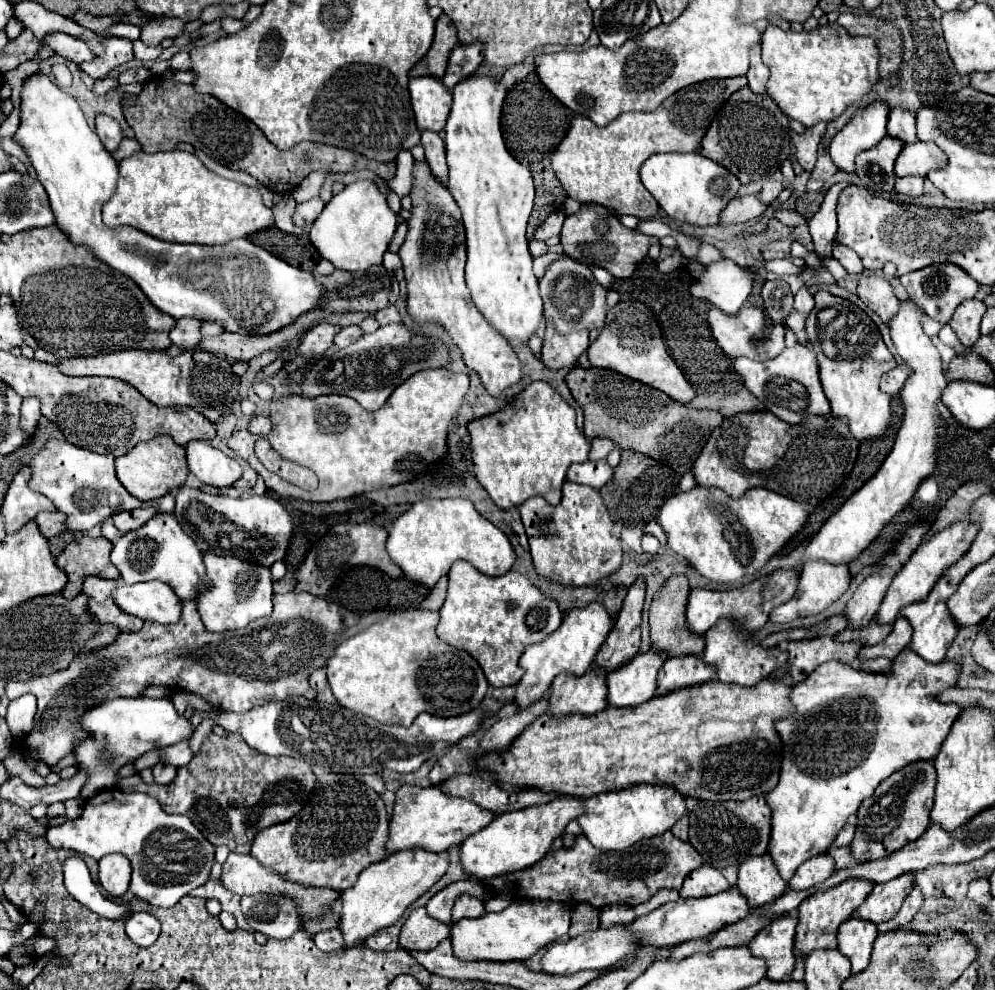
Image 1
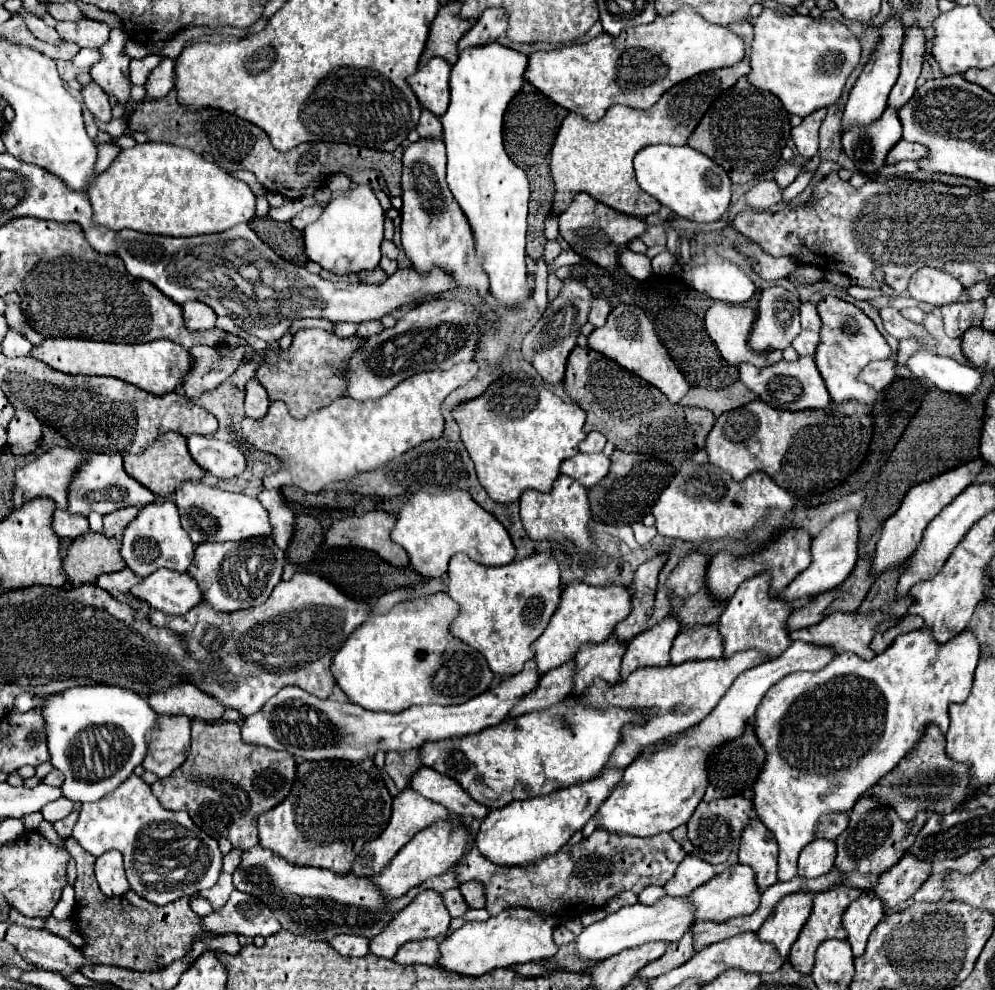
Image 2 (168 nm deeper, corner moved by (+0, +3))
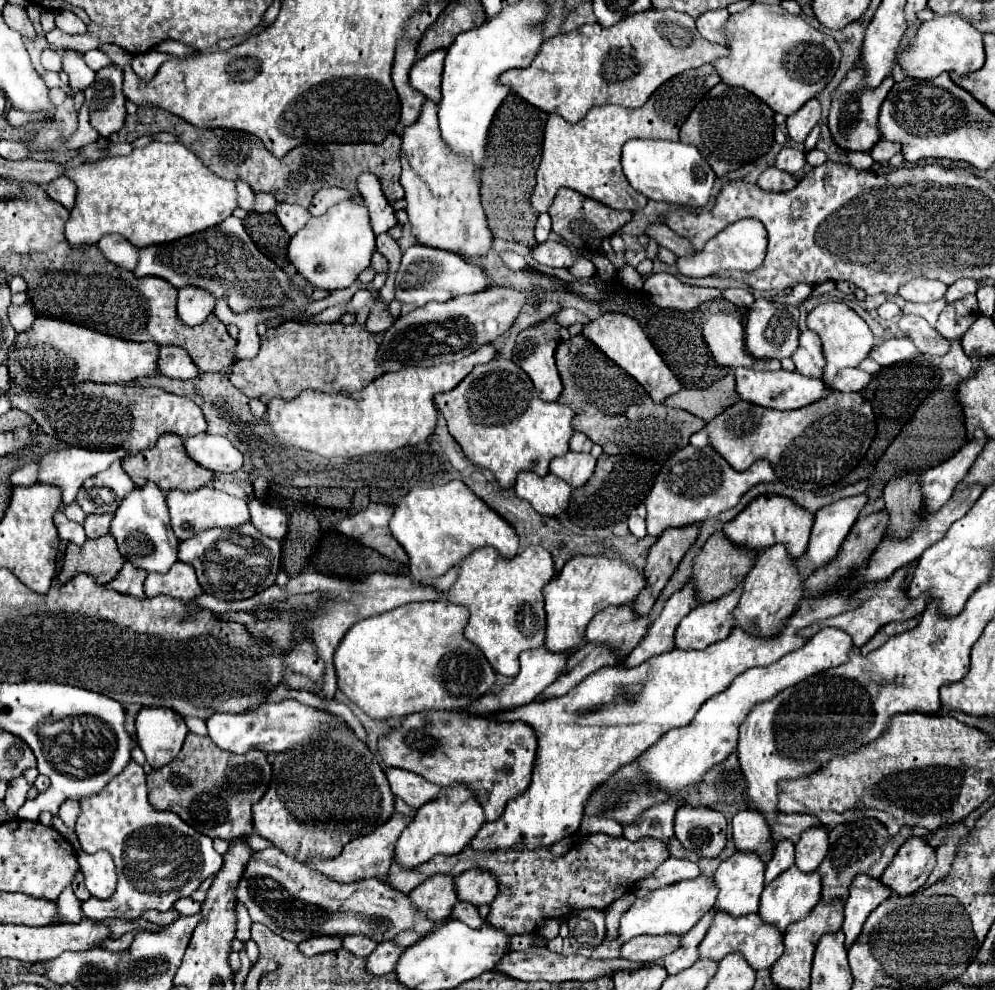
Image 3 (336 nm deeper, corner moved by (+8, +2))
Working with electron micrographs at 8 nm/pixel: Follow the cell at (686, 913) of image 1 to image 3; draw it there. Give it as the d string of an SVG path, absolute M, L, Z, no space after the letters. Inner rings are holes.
M735 851L713 875L719 887L715 909L733 917L757 913L759 897L765 887L763 875L765 863L755 853Z

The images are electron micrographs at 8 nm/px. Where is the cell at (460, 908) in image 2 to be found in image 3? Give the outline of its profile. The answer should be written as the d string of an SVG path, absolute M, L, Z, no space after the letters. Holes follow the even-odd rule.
M457 903L455 909L453 909L453 913L451 913L451 917L467 923L473 929L485 925L485 919L479 915L479 909L475 905L471 905L471 903Z

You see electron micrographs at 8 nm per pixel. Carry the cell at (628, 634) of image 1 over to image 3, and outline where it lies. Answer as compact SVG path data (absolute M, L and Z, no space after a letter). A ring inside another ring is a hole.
M701 523L687 525L687 527L671 527L661 533L661 537L649 549L649 555L647 555L647 565L645 565L647 585L633 601L635 613L647 615L651 611L659 593L663 591L667 581L679 567L683 555L699 537L699 531L701 531Z

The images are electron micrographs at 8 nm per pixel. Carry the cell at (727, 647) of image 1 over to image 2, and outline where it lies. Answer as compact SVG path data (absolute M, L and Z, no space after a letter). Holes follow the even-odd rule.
M755 576L751 580L745 580L735 592L735 596L729 600L725 612L719 618L719 634L723 638L723 658L729 658L747 648L759 650L769 658L777 658L791 646L791 640L787 640L789 632L787 628L783 628L785 620L791 614L789 604L783 604L781 596L771 598L767 590L769 590L769 576Z

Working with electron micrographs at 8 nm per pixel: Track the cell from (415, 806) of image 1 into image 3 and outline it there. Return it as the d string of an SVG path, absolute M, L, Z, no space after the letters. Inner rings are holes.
M395 813L385 825L377 827L373 833L365 835L365 837L357 837L353 841L349 841L341 855L333 857L333 859L325 859L325 857L309 857L307 861L303 861L303 865L307 865L309 869L319 871L321 875L339 881L339 883L353 883L353 881L363 881L367 877L377 877L377 879L385 879L389 865L393 861L393 851L395 851L395 843L397 837L401 835L401 831L411 823L411 819L401 817L399 813Z

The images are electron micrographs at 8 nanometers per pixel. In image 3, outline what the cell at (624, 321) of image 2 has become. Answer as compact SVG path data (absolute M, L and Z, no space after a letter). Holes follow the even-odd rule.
M605 313L603 317L587 323L583 329L583 335L589 341L593 341L611 361L615 361L621 369L625 369L633 379L637 379L655 403L663 403L665 397L681 389L681 383L671 373L671 369L665 365L665 361L655 351L653 343L647 339L647 335L643 333L643 329L633 317L623 315L623 313Z

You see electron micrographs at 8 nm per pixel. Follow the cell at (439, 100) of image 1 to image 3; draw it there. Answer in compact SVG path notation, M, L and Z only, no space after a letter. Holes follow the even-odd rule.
M443 49L429 53L427 57L419 59L411 69L411 87L421 91L427 99L439 103L441 101L441 73L443 73Z

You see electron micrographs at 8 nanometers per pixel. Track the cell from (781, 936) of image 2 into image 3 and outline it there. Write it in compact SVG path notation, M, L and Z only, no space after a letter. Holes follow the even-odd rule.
M791 865L781 877L777 877L775 881L767 883L763 893L761 893L761 905L759 905L759 915L765 923L777 925L781 931L785 931L791 921L795 919L803 919L815 903L819 903L821 899L821 877L817 871L813 873L803 873L797 869L797 865Z

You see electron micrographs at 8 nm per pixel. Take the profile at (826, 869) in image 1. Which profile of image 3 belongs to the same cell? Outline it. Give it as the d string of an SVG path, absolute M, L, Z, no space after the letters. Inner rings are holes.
M825 827L805 829L799 841L795 843L795 865L801 871L811 873L821 865L821 861L827 855L827 849L829 849L829 841Z

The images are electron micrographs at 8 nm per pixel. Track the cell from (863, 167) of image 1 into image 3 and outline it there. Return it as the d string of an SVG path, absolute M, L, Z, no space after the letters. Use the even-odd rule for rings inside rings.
M861 59L855 61L855 67L845 75L845 79L837 85L837 89L831 93L831 109L829 109L829 131L833 135L833 141L847 151L869 151L879 137L877 117L879 117L879 105L883 103L883 97L887 97L887 91L893 87L893 75L885 77L885 81L869 89L865 83L865 69Z

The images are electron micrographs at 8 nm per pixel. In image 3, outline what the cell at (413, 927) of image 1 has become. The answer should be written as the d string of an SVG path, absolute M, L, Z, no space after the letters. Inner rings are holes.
M435 875L425 879L417 889L411 891L409 897L419 909L425 909L427 917L435 923L447 919L455 903L459 903L455 881L449 875Z

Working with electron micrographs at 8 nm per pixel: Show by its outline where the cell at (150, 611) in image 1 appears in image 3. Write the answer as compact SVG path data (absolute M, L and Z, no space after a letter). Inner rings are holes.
M177 561L167 573L149 573L145 581L145 595L169 595L181 601L193 601L203 593L195 569L189 563Z

